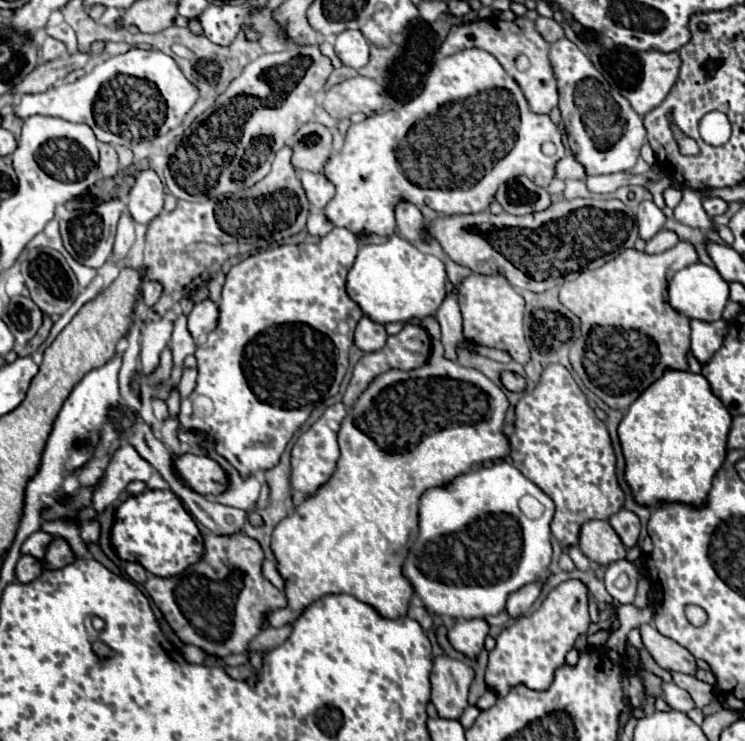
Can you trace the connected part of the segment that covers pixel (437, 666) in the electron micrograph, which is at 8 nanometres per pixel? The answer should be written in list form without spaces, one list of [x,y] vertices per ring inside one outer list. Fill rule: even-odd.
[[[439,655],[433,659],[431,671],[431,703],[439,717],[459,719],[469,705],[469,685],[475,677],[475,669],[459,659]]]

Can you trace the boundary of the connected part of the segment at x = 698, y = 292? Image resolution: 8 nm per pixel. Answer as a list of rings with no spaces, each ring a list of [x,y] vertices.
[[[693,263],[681,271],[677,271],[669,283],[669,303],[673,309],[681,311],[689,319],[701,319],[701,321],[715,321],[721,319],[723,307],[729,301],[729,283],[717,275],[717,269],[713,265],[705,263]]]

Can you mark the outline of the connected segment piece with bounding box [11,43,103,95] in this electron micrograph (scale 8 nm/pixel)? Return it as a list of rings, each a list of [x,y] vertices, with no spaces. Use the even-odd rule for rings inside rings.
[[[93,43],[91,45],[91,53],[75,53],[75,55],[65,57],[65,59],[41,63],[29,75],[25,75],[25,79],[19,85],[15,85],[11,89],[11,95],[25,95],[25,93],[41,93],[41,91],[47,91],[53,83],[57,83],[57,79],[63,79],[73,69],[85,67],[89,55],[95,57],[95,55],[101,53],[101,49],[103,49],[103,43]]]

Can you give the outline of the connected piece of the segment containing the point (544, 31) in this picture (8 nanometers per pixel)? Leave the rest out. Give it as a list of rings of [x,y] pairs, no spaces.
[[[539,17],[537,21],[535,21],[535,25],[537,25],[537,31],[549,41],[549,43],[555,43],[557,39],[561,39],[561,37],[565,37],[565,31],[563,31],[563,27],[555,21],[555,19],[547,19],[547,17]]]

